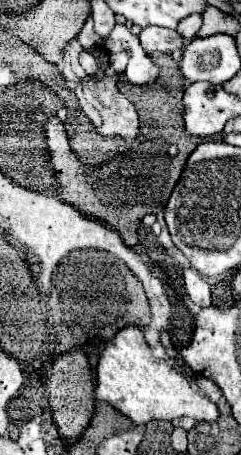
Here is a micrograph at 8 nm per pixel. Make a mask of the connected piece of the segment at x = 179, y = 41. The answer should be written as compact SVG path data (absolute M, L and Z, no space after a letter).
M148 26L140 34L140 44L148 54L152 54L152 52L172 54L174 50L180 50L184 46L184 38L176 30L168 30L168 28L160 28L160 26Z

